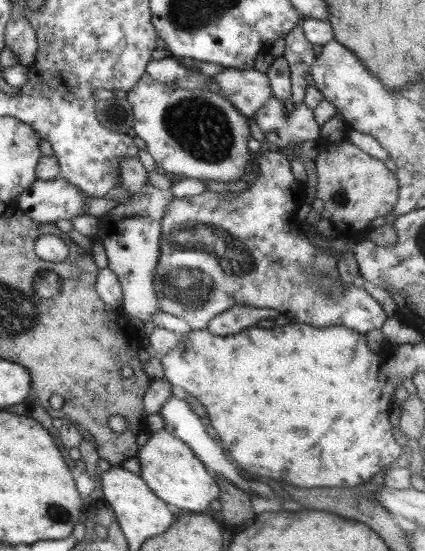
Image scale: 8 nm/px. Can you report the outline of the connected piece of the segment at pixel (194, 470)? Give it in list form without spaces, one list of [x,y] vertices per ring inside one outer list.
[[[164,429],[149,435],[146,444],[138,449],[136,458],[140,467],[140,478],[160,500],[172,509],[182,512],[208,513],[209,504],[219,497],[219,488],[208,469],[181,440]]]

